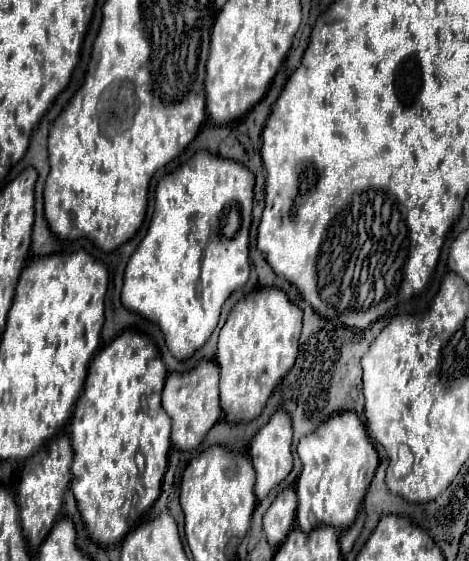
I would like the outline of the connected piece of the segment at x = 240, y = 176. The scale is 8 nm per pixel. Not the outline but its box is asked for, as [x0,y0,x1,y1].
[120,150,254,360]

